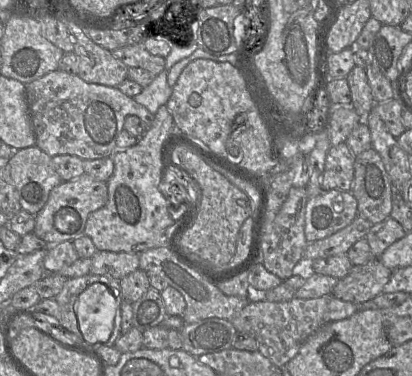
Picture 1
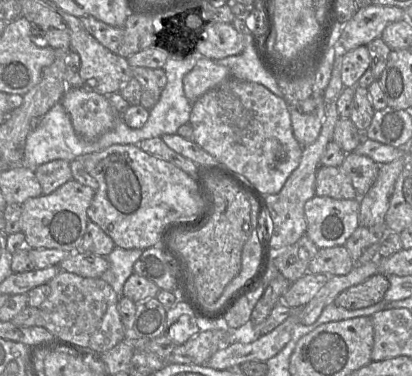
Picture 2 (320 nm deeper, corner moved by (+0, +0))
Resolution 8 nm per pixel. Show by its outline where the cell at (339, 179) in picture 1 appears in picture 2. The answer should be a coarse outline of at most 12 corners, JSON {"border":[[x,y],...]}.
{"border":[[320,165],[317,196],[356,199],[349,176],[340,167]]}

